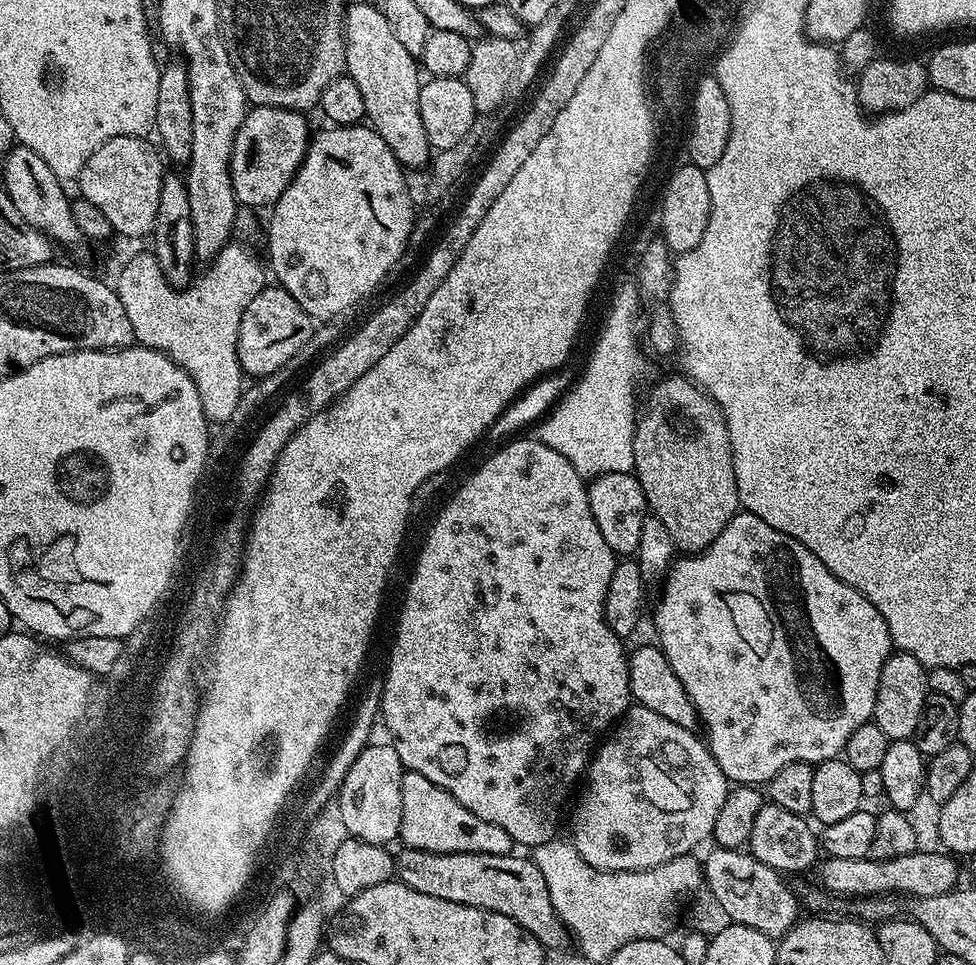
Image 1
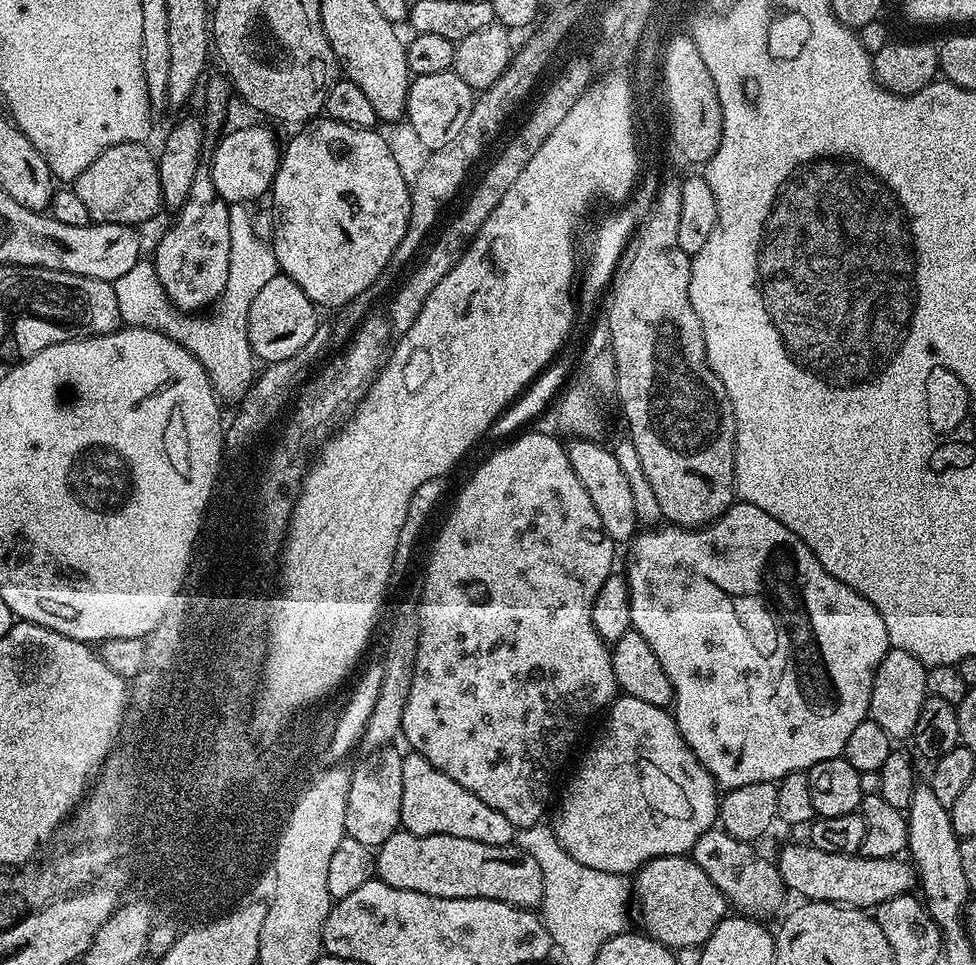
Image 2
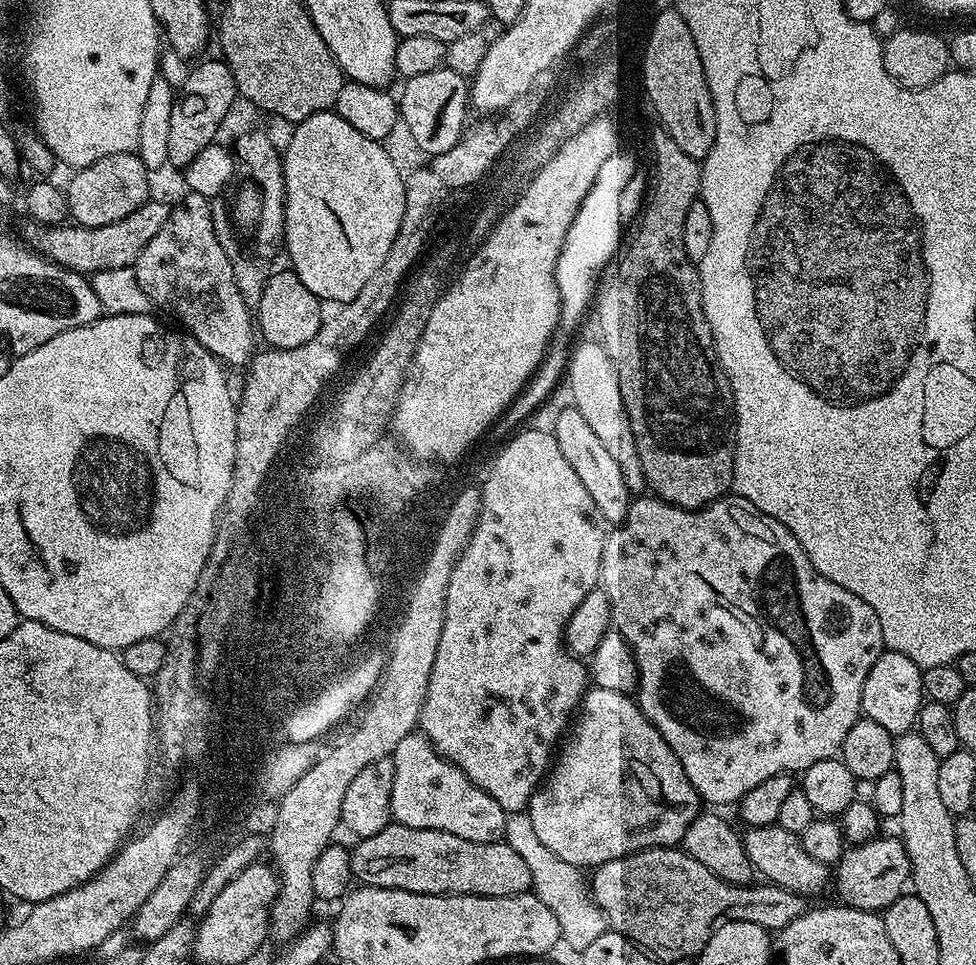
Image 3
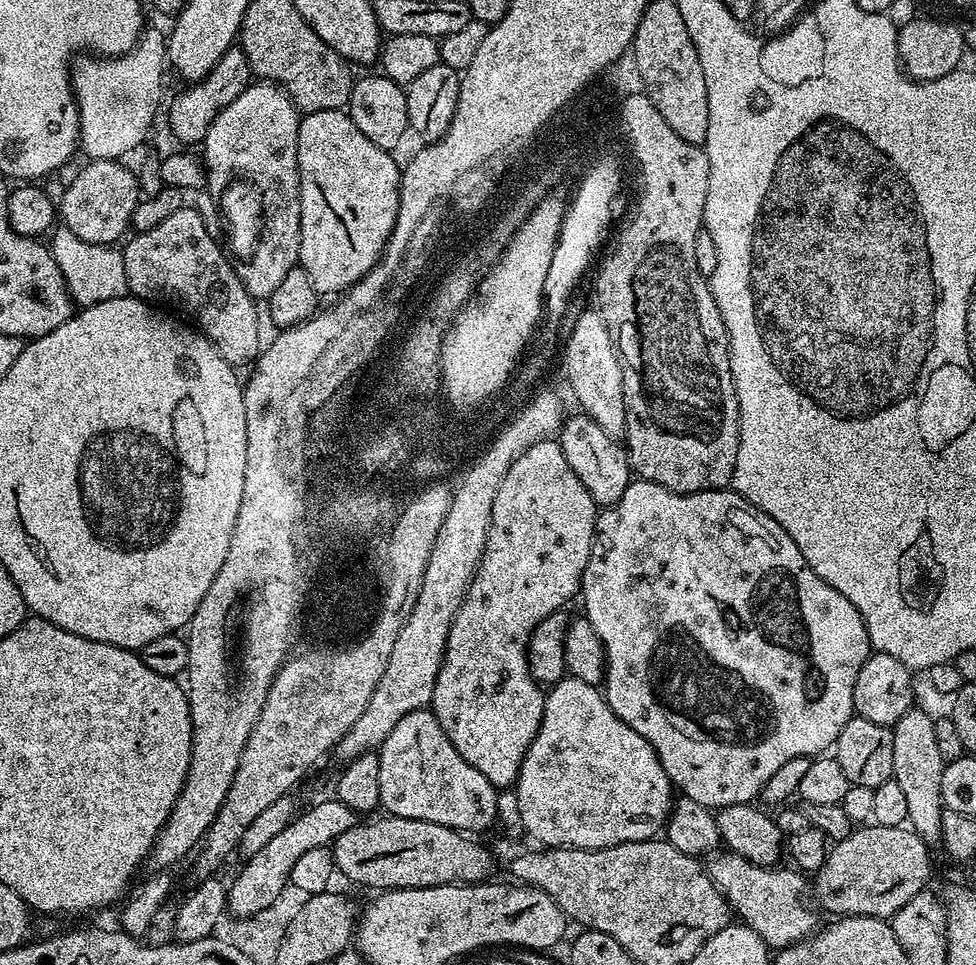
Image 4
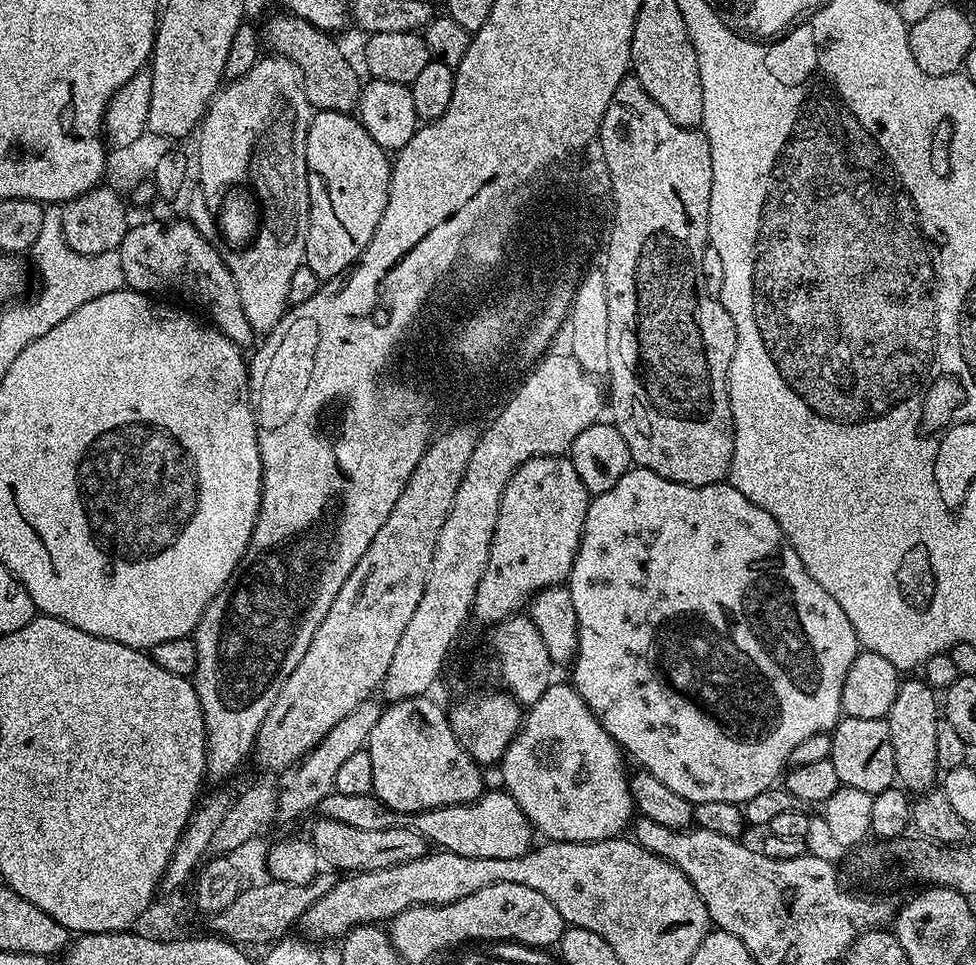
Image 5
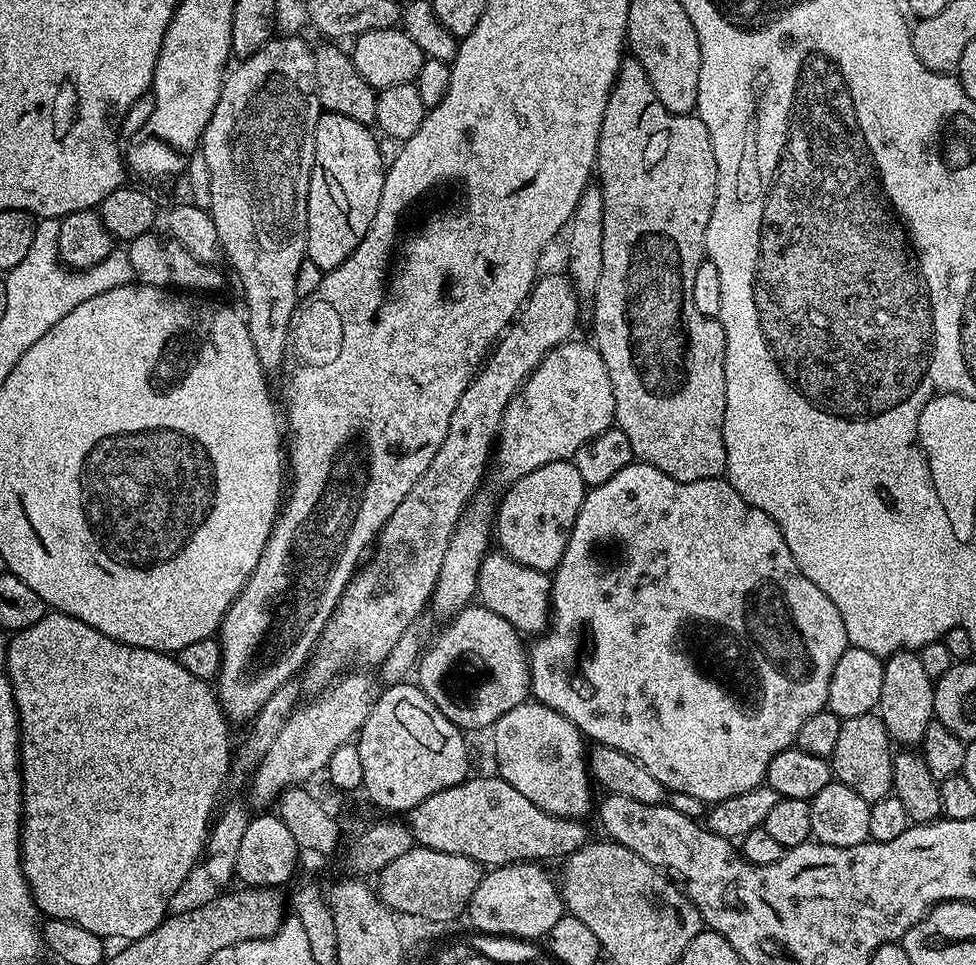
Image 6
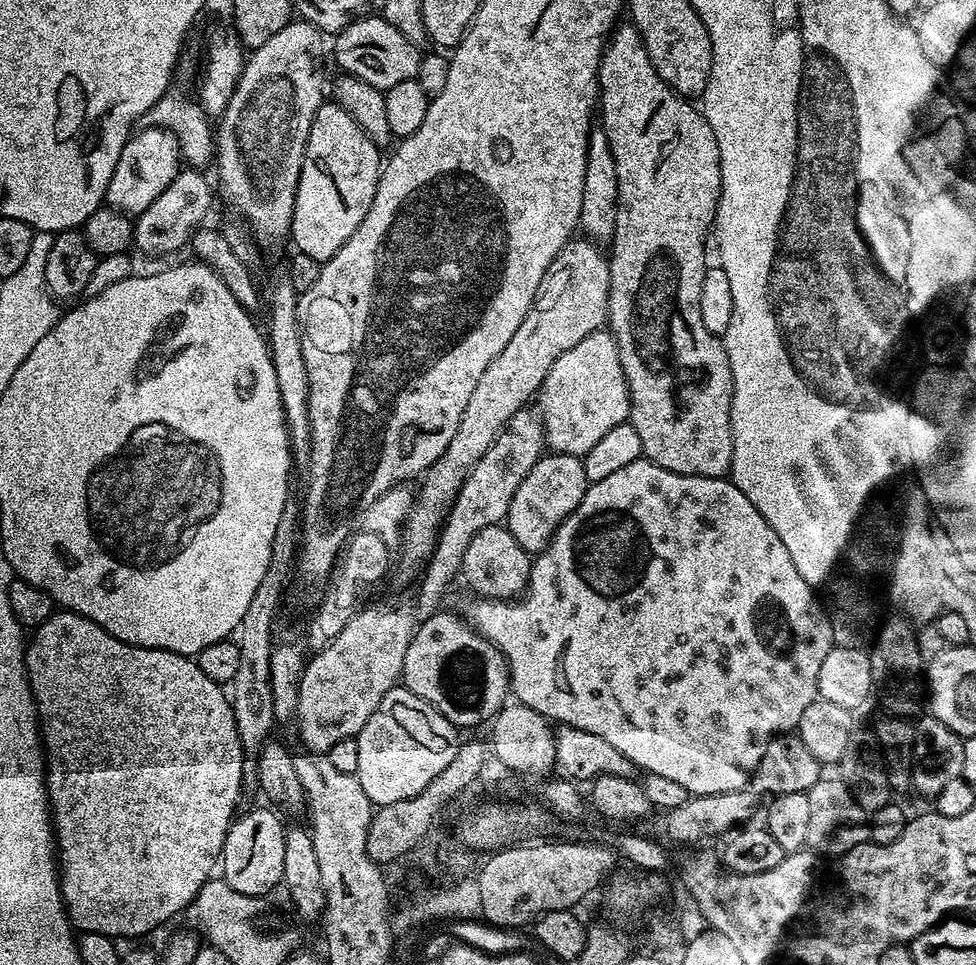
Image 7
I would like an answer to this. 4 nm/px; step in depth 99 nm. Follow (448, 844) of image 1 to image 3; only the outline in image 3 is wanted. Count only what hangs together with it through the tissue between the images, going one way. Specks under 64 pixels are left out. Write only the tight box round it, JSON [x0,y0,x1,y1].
[390,732,507,844]

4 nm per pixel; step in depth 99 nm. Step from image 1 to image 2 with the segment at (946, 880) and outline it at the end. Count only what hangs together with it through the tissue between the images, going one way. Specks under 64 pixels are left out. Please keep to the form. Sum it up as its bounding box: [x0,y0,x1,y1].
[775,842,918,910]

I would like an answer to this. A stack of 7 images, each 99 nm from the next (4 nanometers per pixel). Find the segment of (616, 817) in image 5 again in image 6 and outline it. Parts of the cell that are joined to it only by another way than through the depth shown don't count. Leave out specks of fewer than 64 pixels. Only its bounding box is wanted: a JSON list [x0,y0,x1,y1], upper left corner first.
[490,702,594,820]

